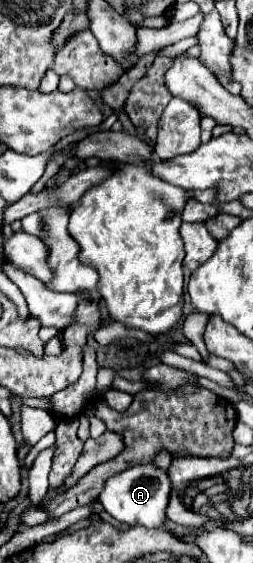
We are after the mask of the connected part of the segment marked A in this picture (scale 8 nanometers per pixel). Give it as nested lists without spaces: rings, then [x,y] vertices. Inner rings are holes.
[[[153,463],[135,465],[123,473],[117,473],[105,481],[103,491],[99,493],[99,501],[105,511],[117,519],[119,523],[127,525],[143,525],[143,527],[161,527],[167,509],[167,493],[171,491],[171,479],[167,471],[155,467]]]

